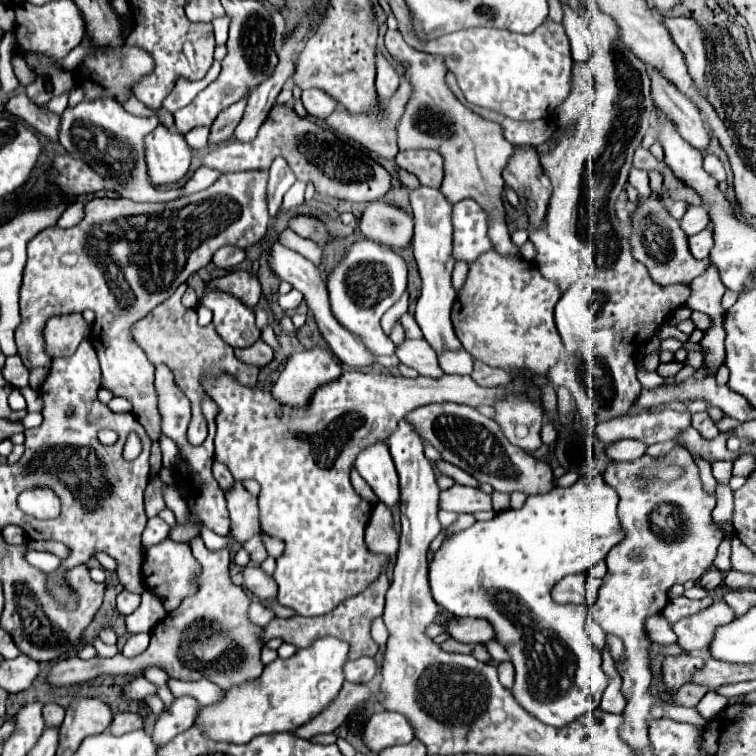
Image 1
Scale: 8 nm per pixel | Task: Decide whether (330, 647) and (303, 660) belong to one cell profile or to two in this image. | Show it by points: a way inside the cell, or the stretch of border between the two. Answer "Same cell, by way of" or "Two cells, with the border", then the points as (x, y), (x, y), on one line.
Same cell, by way of (320, 664)

